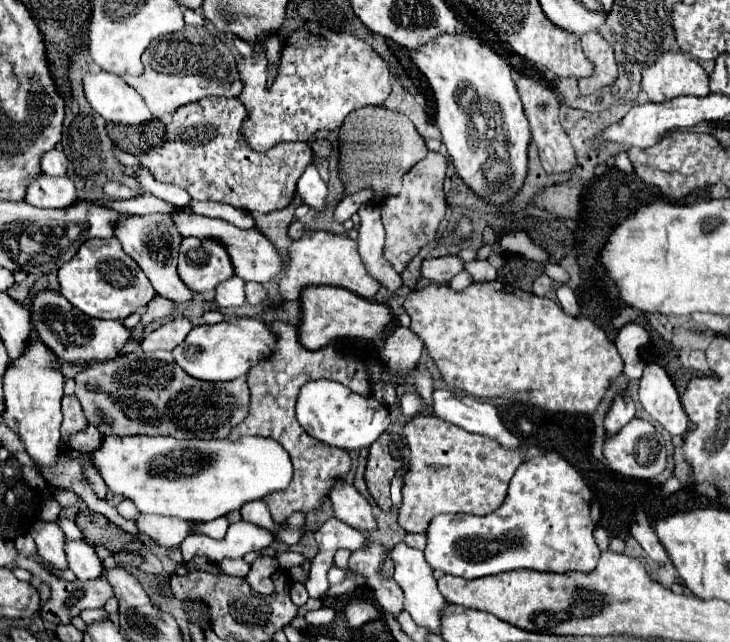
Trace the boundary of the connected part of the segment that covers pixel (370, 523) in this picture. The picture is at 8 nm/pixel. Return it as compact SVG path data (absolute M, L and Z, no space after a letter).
M347 481L335 485L329 499L333 503L337 519L357 531L377 531L377 521L373 519L369 501L353 485Z

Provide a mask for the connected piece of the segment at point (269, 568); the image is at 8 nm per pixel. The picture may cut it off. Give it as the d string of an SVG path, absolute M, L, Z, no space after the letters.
M263 557L263 559L257 559L253 565L251 565L251 573L247 575L247 583L263 593L263 595L271 595L273 593L273 581L271 581L271 575L279 569L279 563L275 557Z

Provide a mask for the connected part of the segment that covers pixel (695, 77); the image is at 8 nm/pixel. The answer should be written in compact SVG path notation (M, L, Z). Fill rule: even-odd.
M663 53L655 65L643 69L641 89L651 103L663 103L679 95L705 97L709 75L687 53Z

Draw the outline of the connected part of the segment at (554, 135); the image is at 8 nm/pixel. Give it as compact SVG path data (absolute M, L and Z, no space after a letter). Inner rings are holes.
M525 75L519 77L517 85L519 85L519 95L521 95L521 101L523 101L525 115L527 115L529 125L531 125L533 145L539 151L539 159L543 163L543 169L547 173L565 173L565 171L575 169L577 157L575 157L575 149L573 149L567 133L563 131L563 127L559 123L559 99L557 99L557 95L547 85L543 85L541 81L529 79Z

